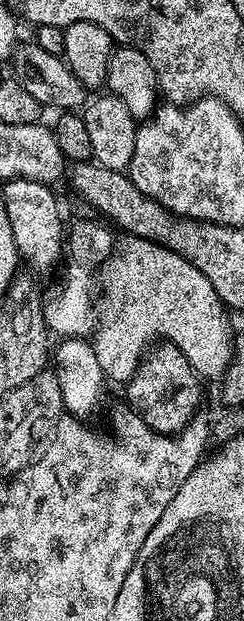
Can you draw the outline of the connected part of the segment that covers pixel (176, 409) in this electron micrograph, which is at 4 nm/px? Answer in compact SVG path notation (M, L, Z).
M162 342L159 345L159 348L147 360L145 357L139 363L138 369L135 370L134 376L125 385L124 391L126 391L127 400L132 403L129 405L136 409L138 415L142 417L142 420L150 429L166 435L175 435L181 432L197 415L203 381L188 362L186 355L175 344Z

